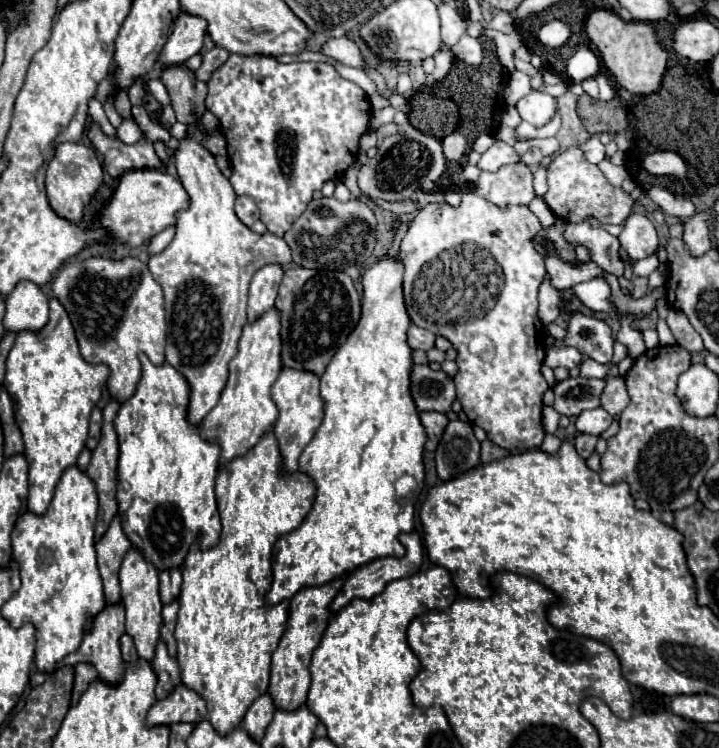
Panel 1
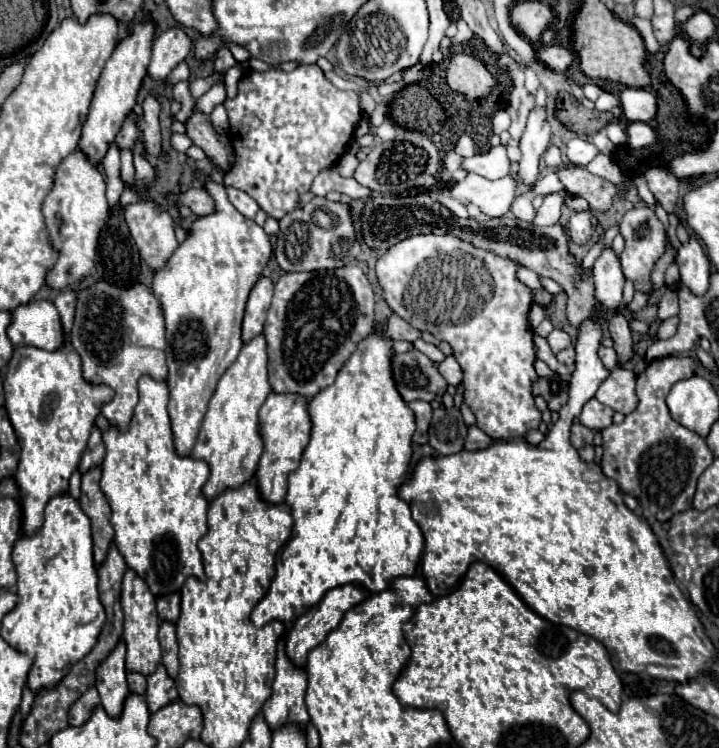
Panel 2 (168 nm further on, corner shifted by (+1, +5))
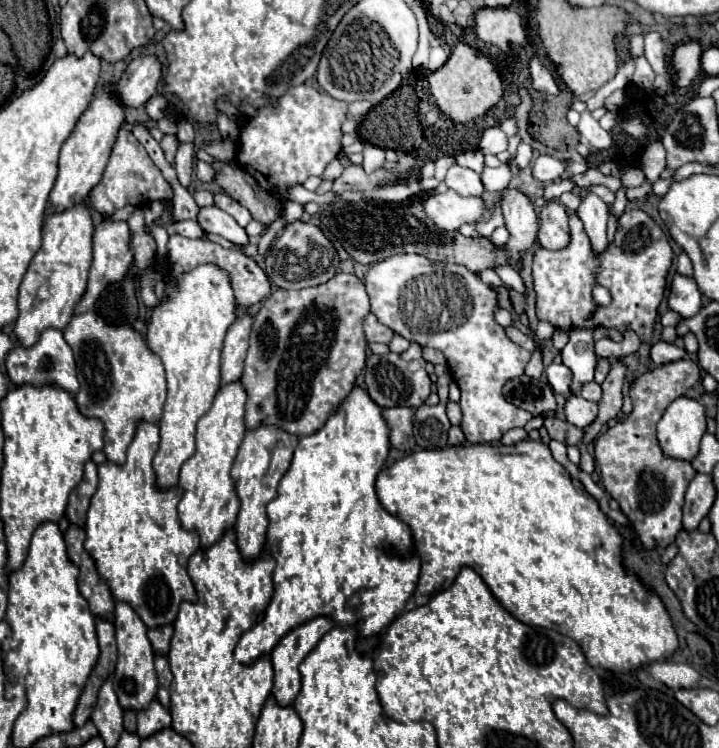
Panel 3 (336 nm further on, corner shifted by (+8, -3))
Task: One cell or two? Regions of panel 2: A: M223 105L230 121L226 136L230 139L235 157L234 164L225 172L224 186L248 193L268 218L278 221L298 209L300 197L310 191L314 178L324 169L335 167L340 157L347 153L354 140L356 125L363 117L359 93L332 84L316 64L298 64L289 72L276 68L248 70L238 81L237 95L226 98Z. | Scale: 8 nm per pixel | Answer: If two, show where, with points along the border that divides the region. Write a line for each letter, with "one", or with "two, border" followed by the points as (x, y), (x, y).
A: one

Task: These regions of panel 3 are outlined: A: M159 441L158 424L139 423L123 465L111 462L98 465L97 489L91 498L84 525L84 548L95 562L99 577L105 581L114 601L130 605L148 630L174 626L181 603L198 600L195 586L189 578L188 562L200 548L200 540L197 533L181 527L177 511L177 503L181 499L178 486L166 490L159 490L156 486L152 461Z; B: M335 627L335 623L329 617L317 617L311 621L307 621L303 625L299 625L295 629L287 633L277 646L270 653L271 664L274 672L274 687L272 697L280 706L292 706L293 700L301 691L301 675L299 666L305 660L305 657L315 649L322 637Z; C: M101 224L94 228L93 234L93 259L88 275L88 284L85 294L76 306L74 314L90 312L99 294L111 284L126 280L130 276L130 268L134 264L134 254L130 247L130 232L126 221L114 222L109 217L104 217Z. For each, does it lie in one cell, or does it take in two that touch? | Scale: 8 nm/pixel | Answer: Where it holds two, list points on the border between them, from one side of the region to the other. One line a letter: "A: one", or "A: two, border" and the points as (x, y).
A: one
B: one
C: one

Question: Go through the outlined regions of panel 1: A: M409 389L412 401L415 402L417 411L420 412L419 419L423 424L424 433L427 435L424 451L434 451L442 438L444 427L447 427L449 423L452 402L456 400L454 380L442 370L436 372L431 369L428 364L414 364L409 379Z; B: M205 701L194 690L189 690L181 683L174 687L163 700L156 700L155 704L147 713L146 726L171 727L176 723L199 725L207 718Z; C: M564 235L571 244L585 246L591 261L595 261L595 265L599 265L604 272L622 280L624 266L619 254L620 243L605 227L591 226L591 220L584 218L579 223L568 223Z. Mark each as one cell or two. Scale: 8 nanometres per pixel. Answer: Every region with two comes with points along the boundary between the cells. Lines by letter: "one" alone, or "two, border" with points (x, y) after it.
A: two, border (420, 412), (434, 410), (448, 414)
B: one
C: one

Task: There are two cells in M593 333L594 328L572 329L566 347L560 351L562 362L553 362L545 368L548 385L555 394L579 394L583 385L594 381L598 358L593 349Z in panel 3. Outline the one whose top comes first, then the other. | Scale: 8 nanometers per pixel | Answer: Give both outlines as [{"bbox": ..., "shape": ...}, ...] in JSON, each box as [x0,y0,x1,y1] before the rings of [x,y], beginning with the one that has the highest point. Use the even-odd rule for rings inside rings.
[{"bbox":[560,328,598,394],"shape":[[[594,328],[572,329],[568,334],[566,347],[560,351],[562,363],[572,371],[572,394],[589,381],[594,381],[594,372],[598,361],[595,355]]]},{"bbox":[544,362,572,396],"shape":[[[553,362],[549,367],[545,368],[544,373],[546,373],[548,379],[548,385],[555,394],[560,393],[563,396],[572,394],[572,371],[565,364]]]}]

